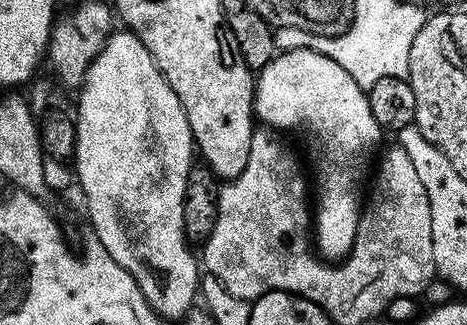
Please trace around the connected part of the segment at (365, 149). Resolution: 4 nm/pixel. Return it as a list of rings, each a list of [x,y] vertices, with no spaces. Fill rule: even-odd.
[[[293,49],[287,53],[279,52],[270,60],[265,67],[257,74],[256,88],[254,91],[254,111],[257,120],[263,126],[269,127],[271,130],[279,131],[278,129],[303,129],[308,136],[314,140],[314,181],[312,177],[312,193],[318,196],[318,210],[315,208],[312,213],[312,233],[316,238],[316,249],[325,260],[331,263],[337,263],[350,254],[352,243],[356,239],[356,231],[358,230],[358,215],[362,212],[364,201],[364,185],[358,180],[362,177],[362,172],[370,165],[370,156],[374,153],[374,148],[378,145],[378,140],[384,137],[384,131],[376,123],[376,119],[372,116],[372,107],[366,98],[367,90],[362,89],[356,83],[356,79],[352,79],[352,75],[348,75],[348,71],[344,71],[344,67],[340,67],[338,63],[332,59],[328,59],[324,55],[320,55],[311,49]]]

